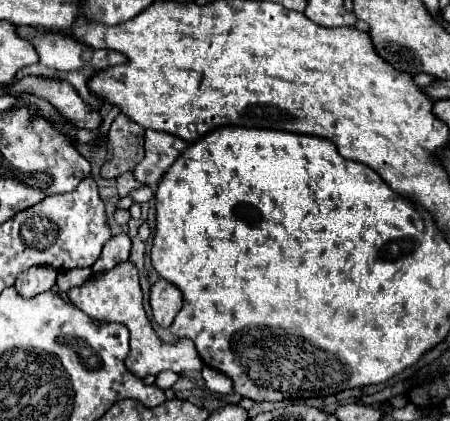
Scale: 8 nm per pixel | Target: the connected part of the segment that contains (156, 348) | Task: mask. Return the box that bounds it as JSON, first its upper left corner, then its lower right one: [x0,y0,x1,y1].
[68,260,202,378]

